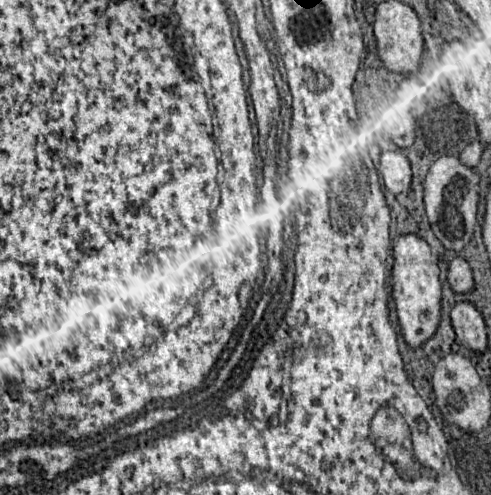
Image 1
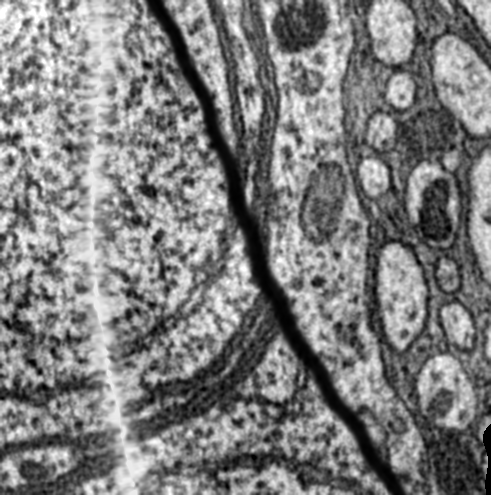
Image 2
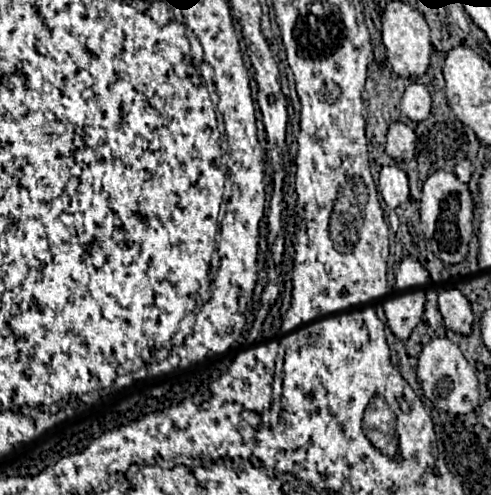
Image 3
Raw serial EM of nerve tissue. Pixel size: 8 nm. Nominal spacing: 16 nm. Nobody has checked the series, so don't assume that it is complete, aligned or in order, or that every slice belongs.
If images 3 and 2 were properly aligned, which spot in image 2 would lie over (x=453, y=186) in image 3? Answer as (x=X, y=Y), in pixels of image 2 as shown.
(x=439, y=177)

